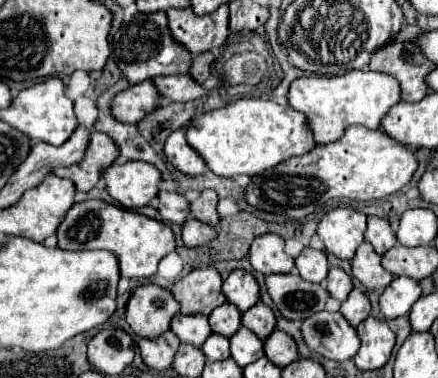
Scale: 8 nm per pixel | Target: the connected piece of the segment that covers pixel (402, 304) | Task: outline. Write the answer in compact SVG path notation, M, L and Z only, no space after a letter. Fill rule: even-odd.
M399 276L383 290L379 306L385 318L399 318L409 314L411 306L419 300L419 296L421 296L419 282L407 276Z

